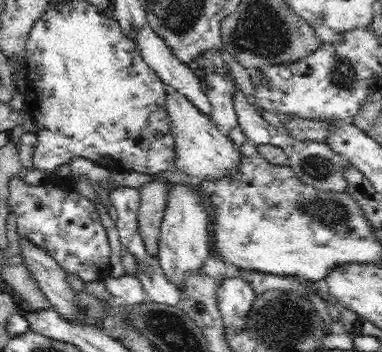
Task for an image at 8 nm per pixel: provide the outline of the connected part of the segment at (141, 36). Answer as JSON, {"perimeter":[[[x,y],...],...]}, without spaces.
{"perimeter":[[[149,26],[138,31],[136,45],[144,61],[168,88],[186,96],[209,117],[211,103],[204,83],[194,73],[194,65],[180,62],[168,44]]]}

